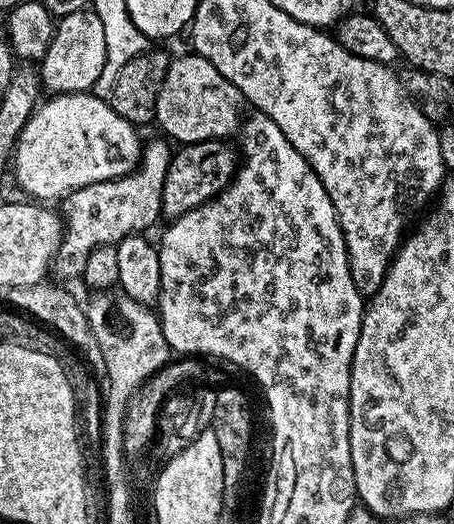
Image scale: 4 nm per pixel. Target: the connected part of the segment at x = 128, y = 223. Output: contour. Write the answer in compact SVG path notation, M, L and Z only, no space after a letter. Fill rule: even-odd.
M169 141L146 142L145 153L136 172L111 182L93 182L87 186L71 189L60 206L64 219L62 243L52 263L53 269L62 274L81 275L88 261L89 253L100 245L117 247L130 234L146 232L146 229L162 218L162 193L164 176L168 176L168 164L172 146ZM170 145L170 146L169 146ZM66 202L66 203L65 203Z

